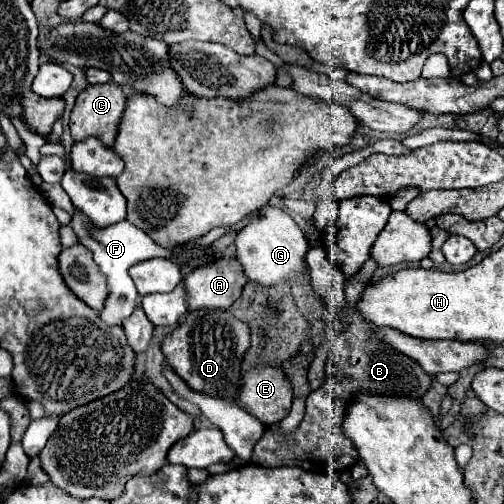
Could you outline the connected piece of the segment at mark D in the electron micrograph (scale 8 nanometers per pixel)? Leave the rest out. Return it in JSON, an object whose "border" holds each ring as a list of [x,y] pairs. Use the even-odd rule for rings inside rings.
{"border":[[[190,311],[180,321],[180,325],[162,339],[162,353],[166,363],[192,391],[206,393],[212,397],[222,397],[228,399],[230,403],[236,403],[234,399],[242,389],[242,361],[248,347],[250,347],[250,329],[246,323],[230,315],[230,311]]]}

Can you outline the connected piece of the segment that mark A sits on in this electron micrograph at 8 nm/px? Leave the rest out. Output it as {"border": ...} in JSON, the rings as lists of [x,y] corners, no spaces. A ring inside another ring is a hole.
{"border":[[[224,257],[220,263],[208,263],[208,267],[196,267],[196,271],[190,271],[184,279],[190,309],[228,309],[240,297],[246,283],[248,279],[244,279],[236,257]]]}

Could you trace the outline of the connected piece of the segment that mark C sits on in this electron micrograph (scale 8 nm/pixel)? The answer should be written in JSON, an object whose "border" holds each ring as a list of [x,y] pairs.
{"border":[[[88,85],[76,99],[70,115],[70,131],[74,141],[82,141],[90,135],[102,139],[104,145],[112,147],[118,123],[124,115],[126,93],[114,85]]]}

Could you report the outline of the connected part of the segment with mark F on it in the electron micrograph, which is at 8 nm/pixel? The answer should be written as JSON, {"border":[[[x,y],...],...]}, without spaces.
{"border":[[[74,209],[74,215],[72,215],[72,231],[76,233],[78,241],[92,251],[94,255],[94,261],[98,263],[100,271],[108,277],[108,289],[110,289],[110,295],[106,299],[106,305],[104,309],[100,311],[100,317],[108,323],[108,325],[122,325],[122,321],[126,317],[130,317],[130,313],[134,311],[136,307],[136,301],[138,301],[138,291],[136,287],[132,285],[132,279],[128,275],[128,267],[144,261],[144,259],[152,259],[152,257],[168,257],[168,251],[160,245],[156,245],[144,231],[140,231],[138,227],[134,227],[132,223],[128,221],[120,221],[120,223],[114,223],[112,227],[108,229],[100,229],[100,227],[94,227],[94,223],[86,217],[86,215],[80,215],[80,211]]]}

